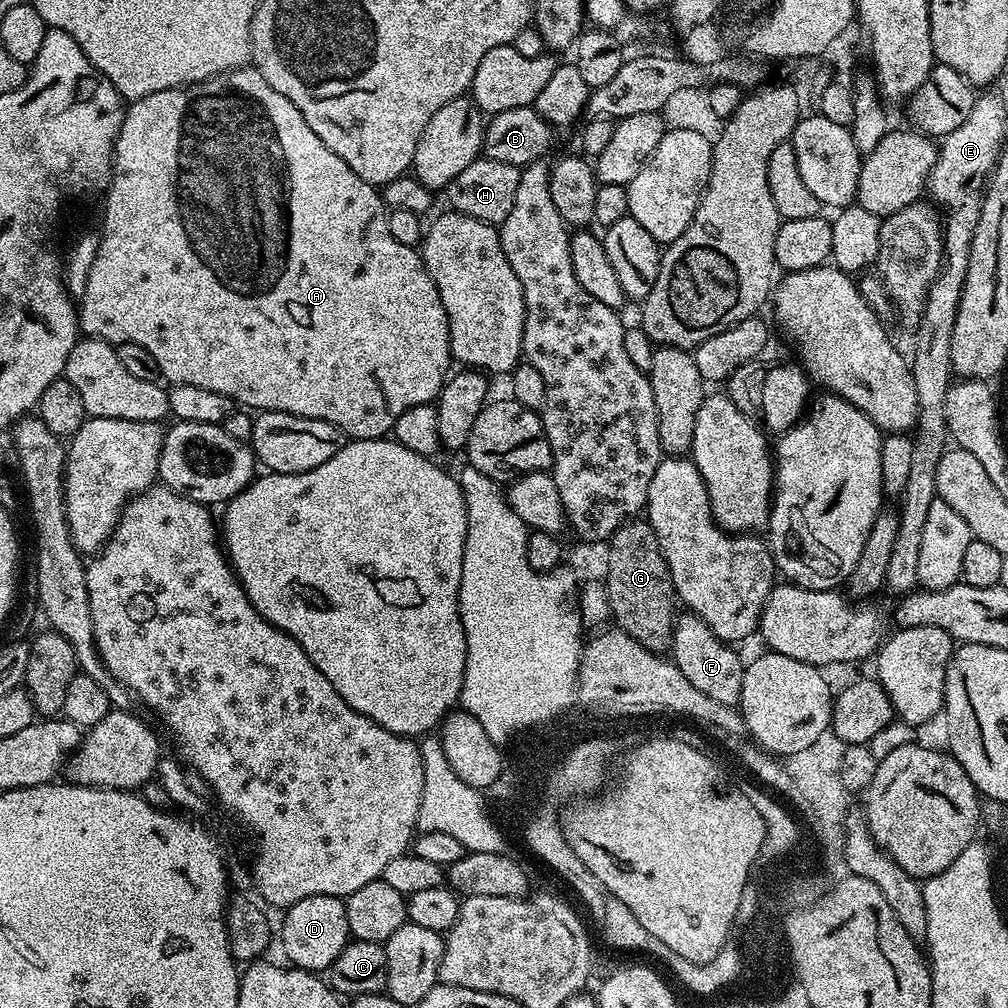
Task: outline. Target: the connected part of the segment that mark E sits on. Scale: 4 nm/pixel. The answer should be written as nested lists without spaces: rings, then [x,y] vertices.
[[[992,90],[977,95],[970,110],[970,118],[958,126],[948,136],[943,137],[939,145],[939,156],[934,162],[932,173],[927,181],[927,195],[932,195],[944,208],[952,208],[948,217],[944,216],[943,241],[944,256],[940,272],[933,280],[925,298],[924,312],[915,325],[916,349],[910,352],[910,367],[914,378],[914,390],[918,390],[918,410],[920,418],[916,422],[912,436],[914,455],[912,455],[910,482],[904,495],[898,515],[898,538],[894,538],[894,551],[890,553],[890,566],[886,566],[884,588],[895,594],[907,594],[918,584],[918,554],[922,554],[922,526],[926,526],[926,514],[936,499],[936,464],[944,457],[950,444],[946,426],[946,394],[954,380],[950,362],[950,338],[954,334],[954,318],[958,314],[958,302],[962,298],[962,286],[966,282],[966,270],[970,262],[970,248],[974,232],[980,217],[982,189],[986,177],[996,166],[996,156],[1000,144],[1006,138],[1004,132],[1004,113],[1006,107],[1000,97]]]

